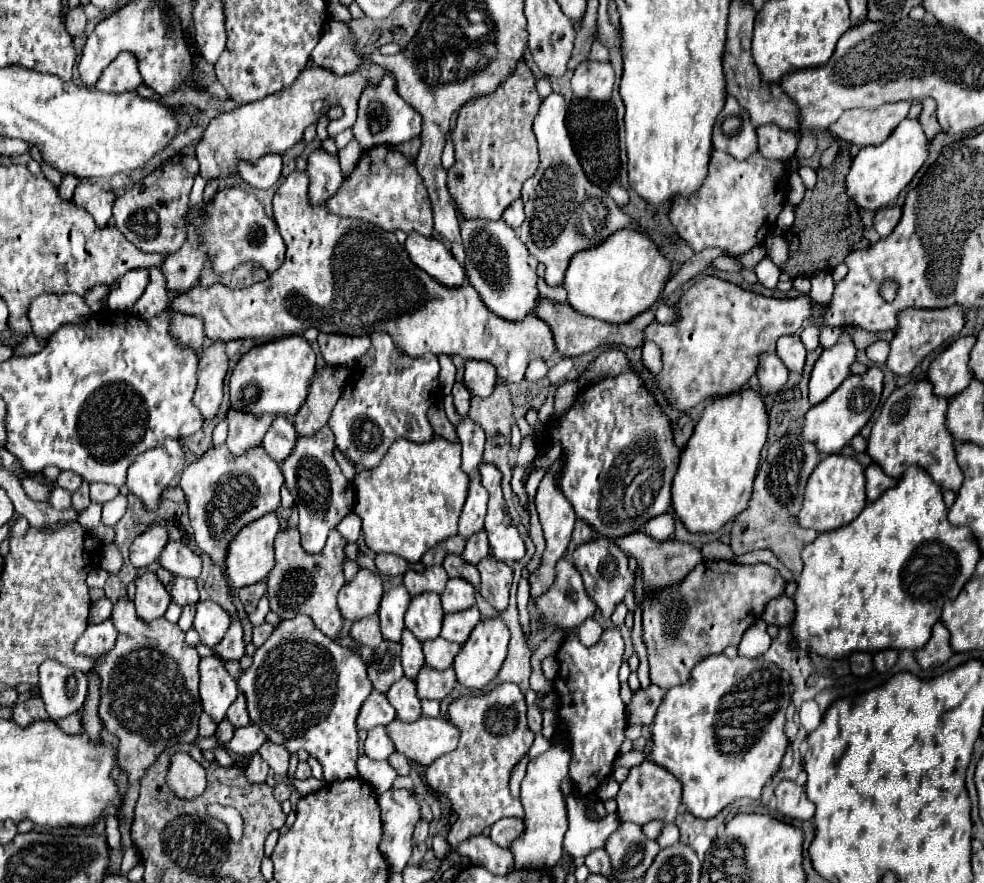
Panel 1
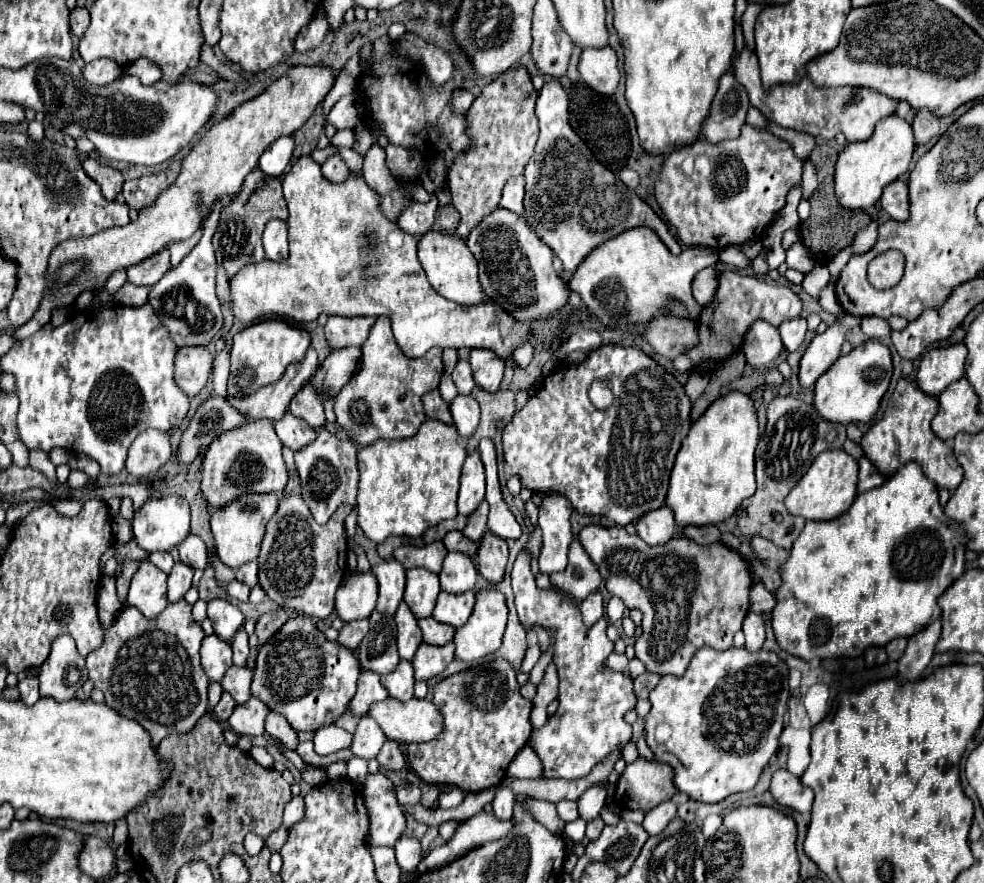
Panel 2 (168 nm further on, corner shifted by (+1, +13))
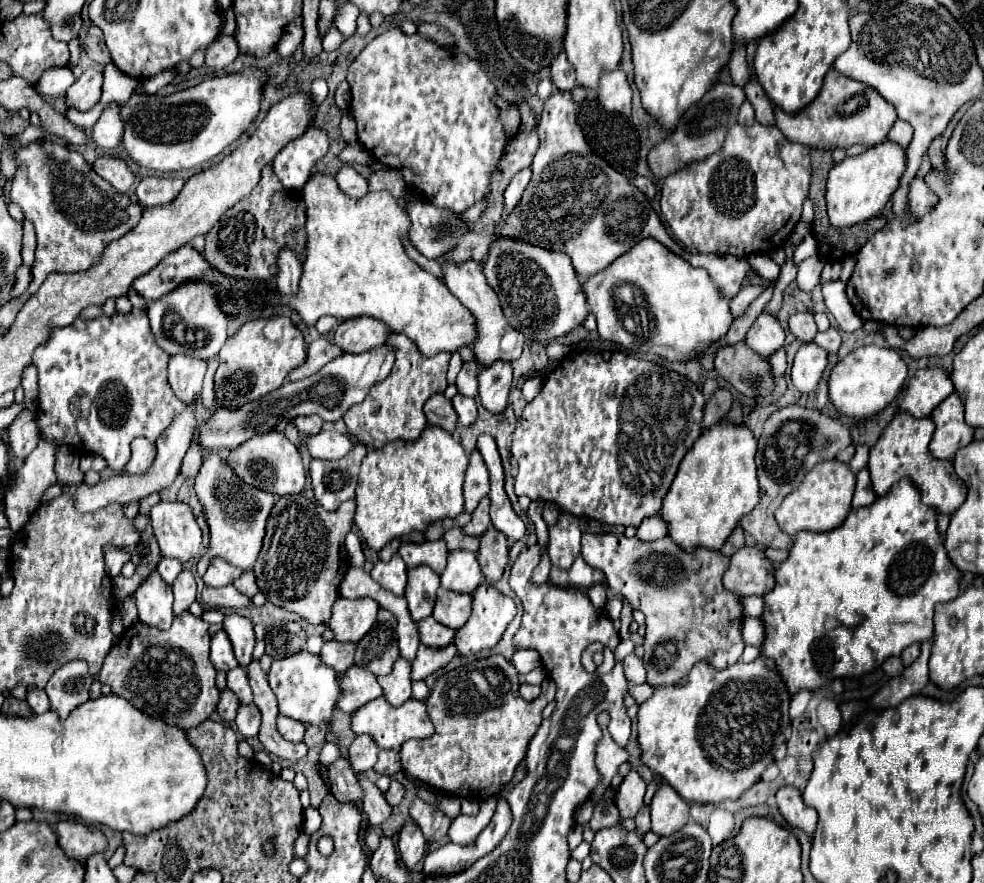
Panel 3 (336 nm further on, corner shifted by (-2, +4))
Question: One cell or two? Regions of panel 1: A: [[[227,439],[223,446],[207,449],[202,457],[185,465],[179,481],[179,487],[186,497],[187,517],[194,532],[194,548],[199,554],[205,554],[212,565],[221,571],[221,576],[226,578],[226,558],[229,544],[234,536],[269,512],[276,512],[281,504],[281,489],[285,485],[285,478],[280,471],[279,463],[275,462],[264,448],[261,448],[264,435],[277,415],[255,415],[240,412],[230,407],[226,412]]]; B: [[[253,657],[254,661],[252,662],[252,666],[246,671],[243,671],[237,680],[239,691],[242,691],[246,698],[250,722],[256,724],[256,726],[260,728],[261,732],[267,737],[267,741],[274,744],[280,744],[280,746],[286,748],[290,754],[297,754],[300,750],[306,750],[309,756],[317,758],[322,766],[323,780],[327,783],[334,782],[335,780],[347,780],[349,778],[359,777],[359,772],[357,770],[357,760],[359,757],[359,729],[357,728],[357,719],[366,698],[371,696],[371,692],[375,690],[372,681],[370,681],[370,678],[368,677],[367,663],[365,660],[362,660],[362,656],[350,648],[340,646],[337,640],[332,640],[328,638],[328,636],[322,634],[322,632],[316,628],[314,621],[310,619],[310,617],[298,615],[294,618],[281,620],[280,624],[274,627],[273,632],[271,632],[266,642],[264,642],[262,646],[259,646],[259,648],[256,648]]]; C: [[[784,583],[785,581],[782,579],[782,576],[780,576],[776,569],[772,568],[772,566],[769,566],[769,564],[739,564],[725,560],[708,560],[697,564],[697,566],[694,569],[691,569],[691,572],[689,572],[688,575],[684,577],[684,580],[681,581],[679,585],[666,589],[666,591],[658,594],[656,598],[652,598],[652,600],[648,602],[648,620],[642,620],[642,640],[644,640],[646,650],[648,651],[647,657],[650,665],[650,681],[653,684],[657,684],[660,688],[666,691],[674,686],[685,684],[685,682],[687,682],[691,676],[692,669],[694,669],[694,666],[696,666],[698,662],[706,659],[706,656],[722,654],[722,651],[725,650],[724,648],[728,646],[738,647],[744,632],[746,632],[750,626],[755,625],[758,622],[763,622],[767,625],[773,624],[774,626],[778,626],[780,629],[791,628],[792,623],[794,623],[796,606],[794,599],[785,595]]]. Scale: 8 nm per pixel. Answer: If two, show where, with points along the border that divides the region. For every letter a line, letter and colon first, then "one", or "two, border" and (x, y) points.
A: two, border (225, 444), (228, 450), (235, 455), (239, 455), (251, 447), (260, 446)
B: one
C: two, border (785, 595), (774, 597), (765, 606), (761, 613), (760, 621)

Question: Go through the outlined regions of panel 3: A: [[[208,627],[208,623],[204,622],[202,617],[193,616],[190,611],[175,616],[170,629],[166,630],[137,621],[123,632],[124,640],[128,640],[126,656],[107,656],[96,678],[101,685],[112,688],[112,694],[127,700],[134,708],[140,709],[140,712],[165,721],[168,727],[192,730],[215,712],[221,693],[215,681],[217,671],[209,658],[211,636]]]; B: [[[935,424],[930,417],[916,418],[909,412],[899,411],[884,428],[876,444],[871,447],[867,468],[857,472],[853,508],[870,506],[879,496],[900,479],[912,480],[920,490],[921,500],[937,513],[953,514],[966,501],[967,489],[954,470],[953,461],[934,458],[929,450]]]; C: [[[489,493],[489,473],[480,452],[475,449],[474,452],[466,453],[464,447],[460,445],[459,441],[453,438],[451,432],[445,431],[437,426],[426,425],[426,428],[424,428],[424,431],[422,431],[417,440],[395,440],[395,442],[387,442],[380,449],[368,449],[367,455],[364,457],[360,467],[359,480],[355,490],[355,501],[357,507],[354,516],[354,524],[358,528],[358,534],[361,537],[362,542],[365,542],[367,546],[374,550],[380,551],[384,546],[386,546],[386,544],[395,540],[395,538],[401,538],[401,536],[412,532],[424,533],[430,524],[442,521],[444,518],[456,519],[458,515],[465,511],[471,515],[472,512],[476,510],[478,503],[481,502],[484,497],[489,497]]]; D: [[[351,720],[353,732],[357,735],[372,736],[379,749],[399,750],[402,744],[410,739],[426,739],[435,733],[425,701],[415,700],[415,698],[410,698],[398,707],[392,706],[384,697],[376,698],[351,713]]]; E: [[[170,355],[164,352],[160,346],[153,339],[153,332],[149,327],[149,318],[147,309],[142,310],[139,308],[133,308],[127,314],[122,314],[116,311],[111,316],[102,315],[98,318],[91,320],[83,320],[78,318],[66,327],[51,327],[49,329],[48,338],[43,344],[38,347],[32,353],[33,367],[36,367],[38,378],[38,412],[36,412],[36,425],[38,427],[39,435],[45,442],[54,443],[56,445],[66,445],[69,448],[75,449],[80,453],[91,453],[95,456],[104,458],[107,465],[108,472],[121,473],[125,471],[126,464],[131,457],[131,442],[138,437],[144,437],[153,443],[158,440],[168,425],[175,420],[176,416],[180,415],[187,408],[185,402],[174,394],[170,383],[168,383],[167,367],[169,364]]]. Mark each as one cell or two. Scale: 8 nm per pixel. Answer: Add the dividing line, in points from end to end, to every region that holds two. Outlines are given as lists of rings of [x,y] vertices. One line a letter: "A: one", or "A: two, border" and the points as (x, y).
A: one
B: two, border (867, 468), (871, 486), (877, 496)
C: two, border (469, 453), (462, 482), (462, 503), (465, 510)
D: one
E: one

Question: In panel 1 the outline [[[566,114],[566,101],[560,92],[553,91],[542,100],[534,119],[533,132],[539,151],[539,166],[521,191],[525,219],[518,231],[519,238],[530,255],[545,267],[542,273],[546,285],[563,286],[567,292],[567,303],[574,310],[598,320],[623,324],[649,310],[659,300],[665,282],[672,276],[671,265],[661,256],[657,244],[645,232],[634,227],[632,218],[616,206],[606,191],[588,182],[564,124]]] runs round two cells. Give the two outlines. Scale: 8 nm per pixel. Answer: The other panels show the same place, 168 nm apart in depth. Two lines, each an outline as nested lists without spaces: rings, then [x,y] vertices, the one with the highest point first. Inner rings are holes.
[[[553,91],[542,100],[533,123],[539,166],[521,191],[525,219],[519,238],[530,255],[545,267],[543,278],[551,287],[562,285],[570,258],[576,252],[597,246],[610,234],[634,226],[632,218],[616,206],[605,190],[588,182],[564,124],[566,114],[567,104],[560,92]]]
[[[631,226],[610,234],[597,246],[576,252],[570,258],[561,286],[567,292],[567,303],[577,312],[623,324],[659,300],[670,276],[671,265],[661,256],[657,244],[645,232]]]

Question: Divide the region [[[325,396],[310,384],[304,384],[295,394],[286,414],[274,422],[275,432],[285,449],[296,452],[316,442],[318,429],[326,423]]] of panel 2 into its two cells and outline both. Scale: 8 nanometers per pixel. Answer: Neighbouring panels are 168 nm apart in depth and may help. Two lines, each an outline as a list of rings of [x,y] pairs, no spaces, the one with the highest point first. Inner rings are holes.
[[[304,384],[289,404],[289,414],[304,419],[313,429],[324,428],[326,423],[325,396],[325,393],[317,391],[317,388]]]
[[[289,410],[274,422],[274,427],[284,448],[293,449],[293,452],[304,450],[317,440],[318,430],[309,427],[304,419],[289,414]]]

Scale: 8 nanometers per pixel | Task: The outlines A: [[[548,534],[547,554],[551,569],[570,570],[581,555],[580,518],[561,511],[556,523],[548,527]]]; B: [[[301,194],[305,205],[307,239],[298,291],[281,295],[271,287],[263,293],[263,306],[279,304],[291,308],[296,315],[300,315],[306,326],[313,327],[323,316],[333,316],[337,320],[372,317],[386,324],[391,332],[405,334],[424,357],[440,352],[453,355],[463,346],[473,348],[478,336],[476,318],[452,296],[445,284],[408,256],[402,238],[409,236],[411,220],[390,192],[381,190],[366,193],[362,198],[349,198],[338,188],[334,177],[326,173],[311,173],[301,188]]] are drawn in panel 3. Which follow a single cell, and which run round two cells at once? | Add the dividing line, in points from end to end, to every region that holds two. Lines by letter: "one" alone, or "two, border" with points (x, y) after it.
A: one
B: one

